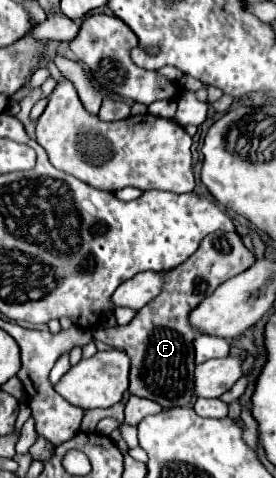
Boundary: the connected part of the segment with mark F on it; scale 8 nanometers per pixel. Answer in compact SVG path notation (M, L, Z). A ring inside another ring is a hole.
M214 232L208 234L202 242L200 248L180 266L176 266L174 270L168 272L164 290L152 300L148 302L138 314L136 318L126 324L126 326L116 326L116 328L108 328L108 326L94 326L92 334L96 340L112 346L112 348L122 348L132 362L132 370L130 370L130 392L134 396L140 398L148 398L158 402L162 408L176 408L176 406L190 406L192 396L194 396L194 338L202 332L198 332L198 328L194 328L190 324L190 312L204 300L204 296L210 296L224 280L248 270L252 264L256 262L254 254L244 246L242 238L236 232Z

